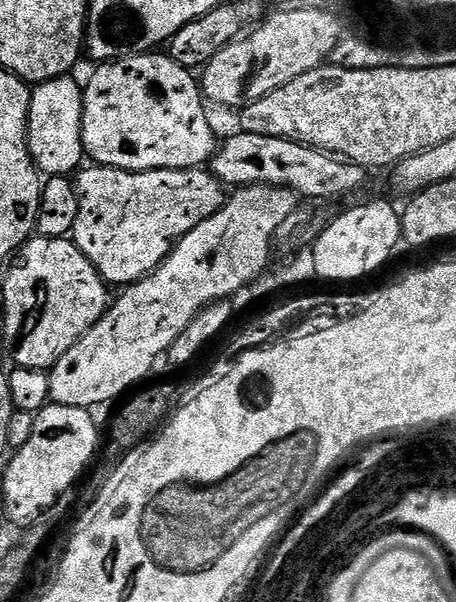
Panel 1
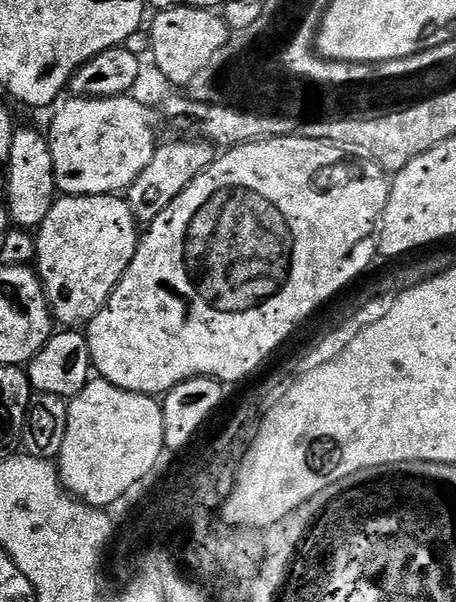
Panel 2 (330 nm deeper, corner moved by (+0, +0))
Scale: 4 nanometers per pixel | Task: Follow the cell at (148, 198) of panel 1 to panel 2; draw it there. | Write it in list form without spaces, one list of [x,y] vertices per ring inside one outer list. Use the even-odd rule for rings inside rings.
[[[64,196],[52,205],[40,223],[36,237],[35,271],[44,285],[44,297],[52,310],[55,323],[60,326],[84,326],[108,304],[116,283],[126,274],[136,253],[141,233],[136,232],[138,221],[127,199],[111,196]]]

